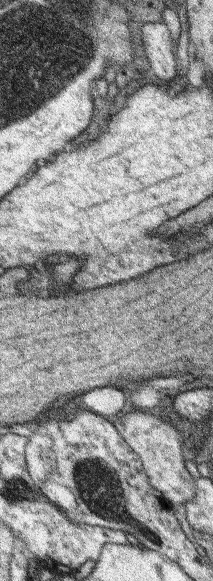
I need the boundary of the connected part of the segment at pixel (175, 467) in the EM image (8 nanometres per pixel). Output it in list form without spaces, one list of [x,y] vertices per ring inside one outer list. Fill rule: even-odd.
[[[149,411],[127,413],[126,424],[133,427],[123,427],[120,431],[129,445],[141,454],[141,459],[145,462],[145,471],[150,477],[149,481],[174,505],[183,506],[186,501],[190,501],[196,495],[194,479],[183,467],[181,437],[175,431],[175,427],[157,419],[155,415],[149,415]]]

